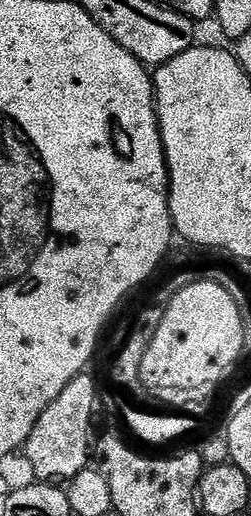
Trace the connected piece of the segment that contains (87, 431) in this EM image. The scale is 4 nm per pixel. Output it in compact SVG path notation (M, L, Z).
M84 374L73 378L57 398L37 418L37 426L29 434L25 445L25 455L29 462L33 462L33 470L36 477L43 482L66 482L73 479L82 468L88 467L89 460L87 455L91 456L93 452L93 437L91 438L91 419L95 416L95 403L99 400L99 392L95 389L95 380L90 374Z

